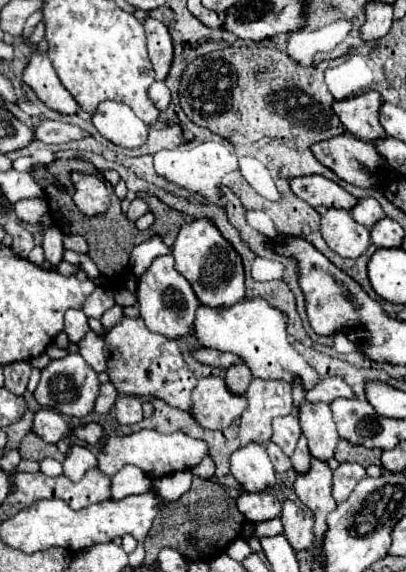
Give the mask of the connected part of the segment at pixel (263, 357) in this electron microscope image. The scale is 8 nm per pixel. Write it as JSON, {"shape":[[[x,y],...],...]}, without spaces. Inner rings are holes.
{"shape":[[[255,297],[255,299],[243,299],[231,307],[207,307],[199,305],[195,313],[195,337],[201,343],[201,347],[217,349],[217,351],[229,351],[239,355],[245,365],[251,369],[253,377],[261,379],[283,379],[289,383],[293,375],[301,375],[305,379],[305,389],[313,387],[321,377],[301,359],[297,349],[291,345],[287,331],[285,331],[285,317],[283,313],[269,305],[267,299]]]}

